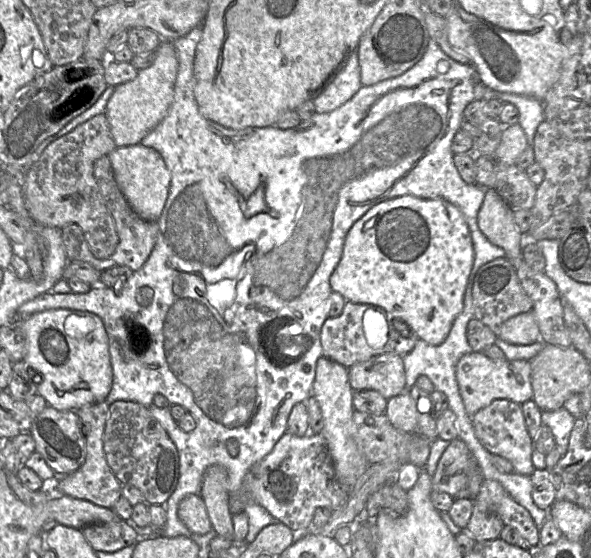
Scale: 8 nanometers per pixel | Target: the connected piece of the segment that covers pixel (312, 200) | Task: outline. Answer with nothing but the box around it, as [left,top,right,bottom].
[17,26,548,538]

